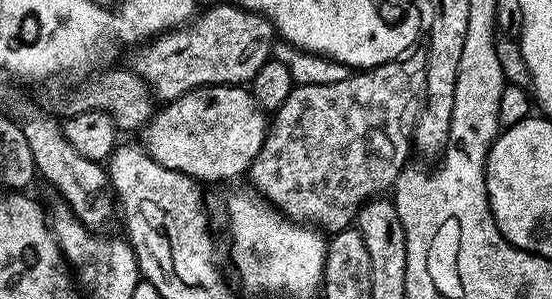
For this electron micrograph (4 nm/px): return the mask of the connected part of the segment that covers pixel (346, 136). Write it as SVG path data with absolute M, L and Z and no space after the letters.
M422 52L413 54L403 57L401 60L386 62L382 66L367 69L365 72L351 73L349 78L340 80L336 84L327 86L324 84L295 85L288 100L284 100L284 104L280 104L280 108L273 111L272 117L269 119L264 144L248 171L248 179L250 178L251 184L254 185L251 187L261 194L284 218L291 218L294 222L315 227L322 232L327 232L326 230L337 232L347 229L357 219L364 203L372 198L385 195L393 187L401 170L407 169L406 157L412 154L414 121L418 119L418 112L422 109L422 97L426 95L426 55Z

